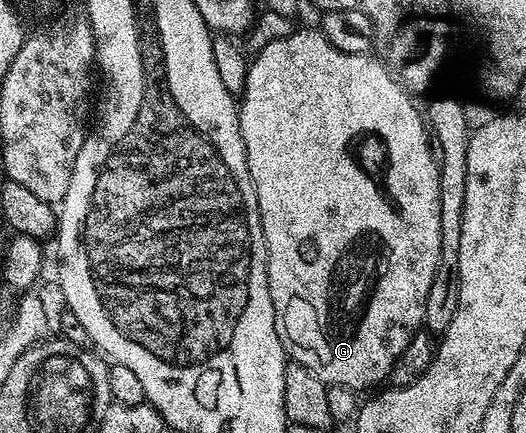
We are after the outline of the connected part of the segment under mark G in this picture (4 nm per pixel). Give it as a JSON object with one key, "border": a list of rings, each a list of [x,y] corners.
{"border":[[[320,28],[297,29],[286,37],[277,37],[261,49],[261,54],[249,62],[245,92],[239,101],[241,134],[247,155],[247,167],[255,187],[259,215],[263,223],[267,275],[271,303],[275,307],[275,327],[286,354],[296,364],[307,367],[326,386],[342,385],[354,391],[372,390],[388,378],[395,359],[403,355],[407,343],[422,332],[427,307],[427,291],[435,279],[439,263],[439,168],[438,158],[431,148],[431,133],[426,118],[417,110],[414,98],[393,76],[393,70],[376,55],[348,53],[333,47]]]}

